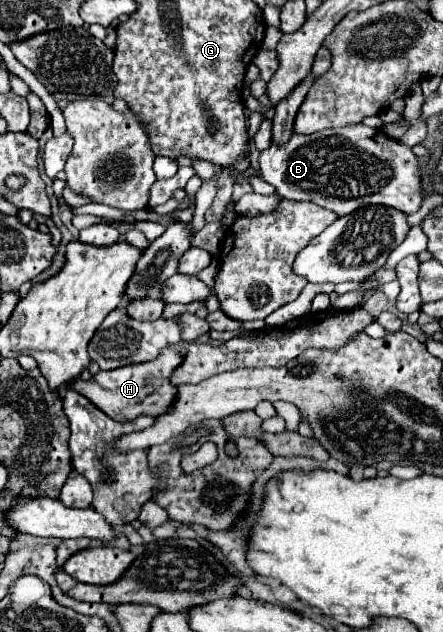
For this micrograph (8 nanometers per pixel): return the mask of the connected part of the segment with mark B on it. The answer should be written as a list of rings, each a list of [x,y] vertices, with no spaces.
[[[361,123],[325,129],[315,135],[301,135],[293,131],[291,139],[285,145],[271,143],[269,149],[265,149],[259,155],[259,163],[261,163],[261,177],[269,181],[283,199],[313,201],[321,207],[337,211],[339,215],[353,213],[357,207],[371,205],[371,203],[397,207],[399,211],[405,211],[409,215],[419,211],[419,207],[423,205],[423,199],[427,197],[427,193],[423,191],[419,161],[413,149],[389,137],[383,129],[371,129]]]

